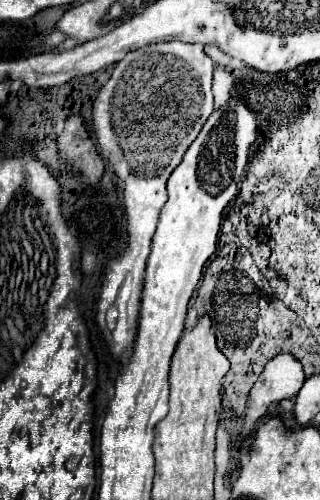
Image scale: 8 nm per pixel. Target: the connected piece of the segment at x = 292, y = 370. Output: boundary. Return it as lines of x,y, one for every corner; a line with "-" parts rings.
280,354
266,364
264,372
250,390
250,402
244,414
244,428
240,432
242,440
252,438
254,426
260,418
268,414
270,404
278,404
286,398
294,398
304,384
304,372
294,356

